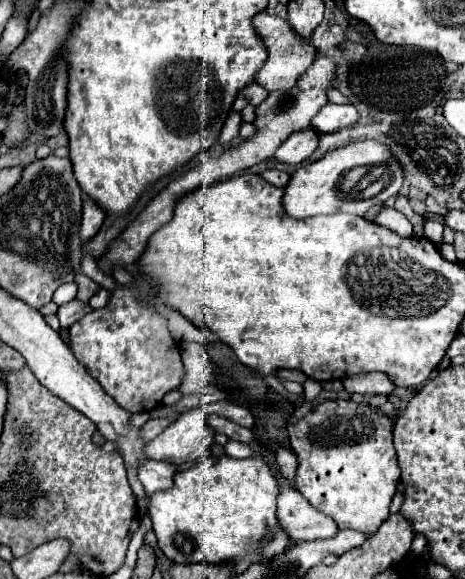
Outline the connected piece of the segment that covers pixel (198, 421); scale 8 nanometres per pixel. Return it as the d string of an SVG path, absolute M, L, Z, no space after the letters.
M192 408L180 414L160 436L144 450L150 460L170 460L174 464L194 462L214 442L214 428L208 424L202 408Z

